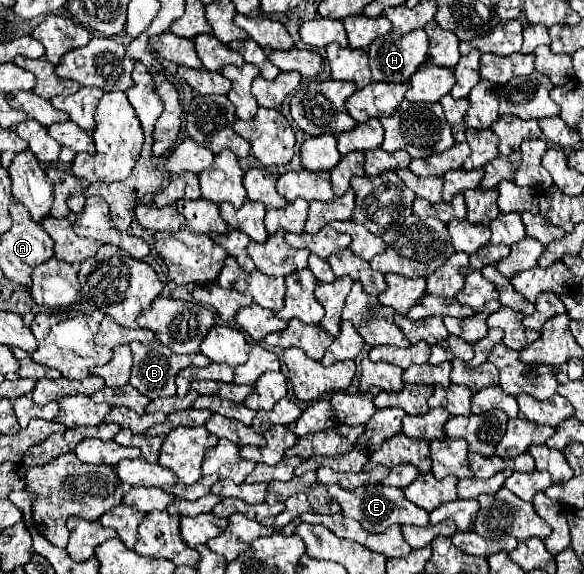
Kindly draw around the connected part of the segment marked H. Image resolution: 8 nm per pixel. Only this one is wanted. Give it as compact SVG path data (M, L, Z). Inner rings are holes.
M425 30L409 32L407 36L379 36L369 44L369 64L377 82L409 82L417 68L427 58Z

